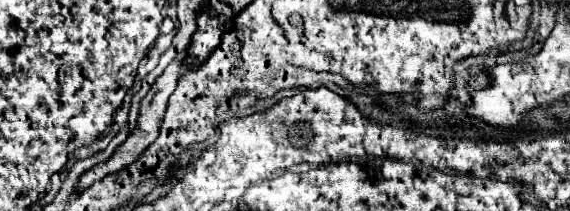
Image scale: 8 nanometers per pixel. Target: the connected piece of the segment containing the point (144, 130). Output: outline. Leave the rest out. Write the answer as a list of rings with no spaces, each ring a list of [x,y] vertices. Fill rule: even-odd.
[[[176,57],[176,59],[164,69],[162,77],[160,77],[160,79],[152,85],[152,89],[146,93],[146,97],[142,99],[140,111],[138,111],[140,115],[138,115],[136,129],[134,129],[134,131],[128,135],[128,139],[118,147],[118,151],[114,153],[114,157],[110,157],[110,161],[106,161],[104,165],[98,165],[96,169],[90,169],[90,171],[80,179],[80,189],[86,189],[92,181],[98,181],[98,179],[102,179],[102,177],[106,177],[106,175],[110,175],[110,173],[116,173],[116,171],[124,169],[126,165],[134,163],[134,161],[142,155],[142,151],[144,151],[148,145],[154,143],[154,139],[156,139],[158,133],[160,133],[160,125],[162,125],[162,117],[164,117],[164,111],[166,111],[166,105],[168,105],[168,97],[170,97],[172,91],[176,89],[176,83],[178,83],[178,77],[180,77],[180,69],[182,69],[182,59]]]

